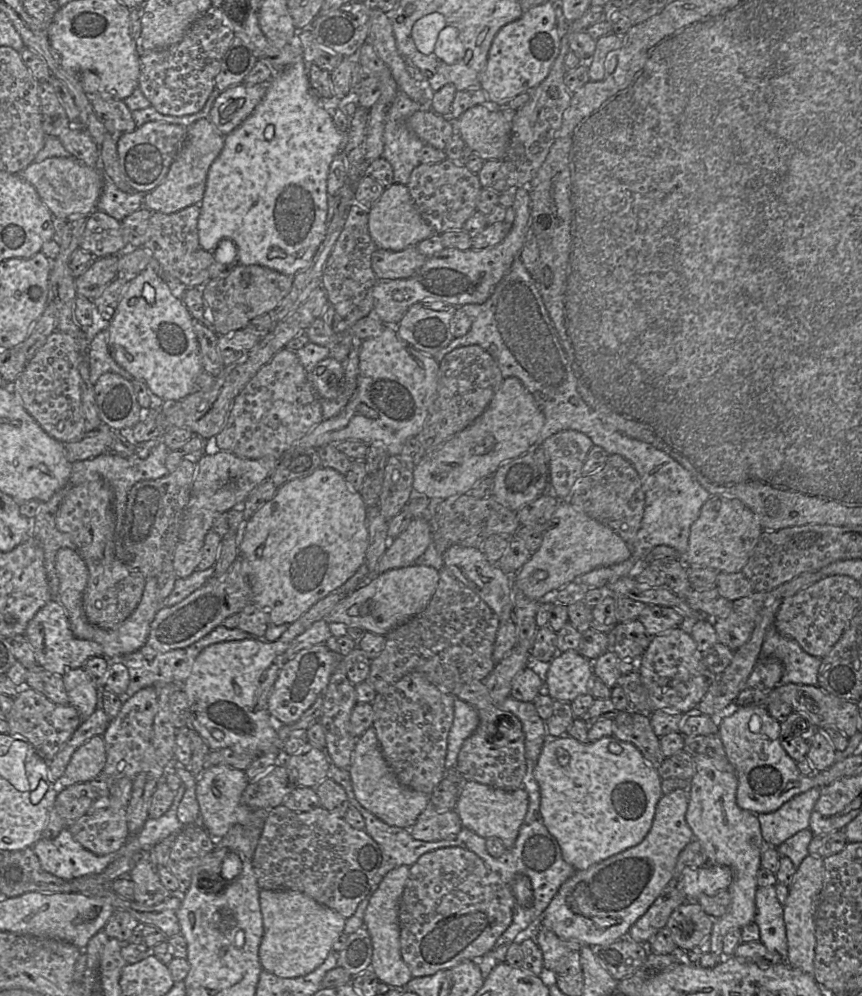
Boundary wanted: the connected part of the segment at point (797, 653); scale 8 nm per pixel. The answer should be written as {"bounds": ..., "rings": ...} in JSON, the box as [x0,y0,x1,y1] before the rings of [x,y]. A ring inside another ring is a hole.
{"bounds":[760,625,821,686],"rings":[[[771,625],[765,635],[760,658],[779,659],[784,671],[779,685],[799,684],[818,686],[821,658],[806,653],[792,638],[781,635]]]}

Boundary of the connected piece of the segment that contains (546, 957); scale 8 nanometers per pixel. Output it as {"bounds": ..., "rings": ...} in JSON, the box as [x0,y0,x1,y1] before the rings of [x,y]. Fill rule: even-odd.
{"bounds":[536,927,581,972],"rings":[[[541,927],[536,937],[536,944],[541,950],[544,969],[555,972],[559,961],[569,952],[578,951],[581,945],[559,938],[554,932]]]}

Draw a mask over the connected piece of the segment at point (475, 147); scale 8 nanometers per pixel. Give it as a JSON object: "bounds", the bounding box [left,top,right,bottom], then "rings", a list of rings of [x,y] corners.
{"bounds":[450,104,511,161],"rings":[[[481,104],[450,120],[471,151],[484,161],[504,161],[511,136],[511,124],[497,109],[498,105]]]}

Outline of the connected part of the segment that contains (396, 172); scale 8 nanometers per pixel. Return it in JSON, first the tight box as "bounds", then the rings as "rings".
{"bounds":[382,80,435,185],"rings":[[[424,80],[419,83],[426,96],[426,103],[418,103],[410,99],[405,92],[398,90],[396,98],[388,108],[384,128],[384,149],[382,158],[386,159],[393,169],[394,183],[407,185],[412,171],[420,165],[420,151],[425,143],[407,127],[407,119],[417,111],[428,111],[432,108],[435,92],[429,83]]]}

